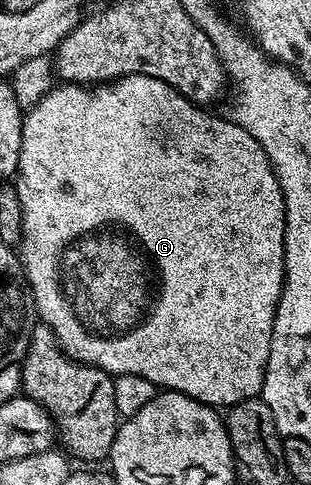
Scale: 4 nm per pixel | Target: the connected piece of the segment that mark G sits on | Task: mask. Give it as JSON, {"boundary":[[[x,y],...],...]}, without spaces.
{"boundary":[[[127,73],[125,77],[115,77],[105,84],[95,84],[87,87],[85,84],[58,83],[53,86],[34,106],[25,110],[22,118],[22,138],[20,139],[19,163],[16,172],[16,188],[20,207],[22,208],[22,239],[16,252],[19,261],[22,262],[22,276],[30,288],[37,316],[41,324],[48,325],[56,335],[59,349],[63,349],[72,360],[82,365],[91,365],[97,369],[103,369],[105,373],[114,377],[120,375],[144,375],[155,387],[161,387],[166,391],[183,393],[192,399],[196,399],[205,405],[215,407],[229,407],[241,401],[253,401],[261,394],[266,364],[270,354],[272,343],[272,331],[274,330],[274,312],[278,310],[278,300],[282,298],[282,282],[286,275],[286,252],[284,251],[284,227],[286,226],[286,208],[284,207],[284,195],[280,191],[280,183],[274,174],[272,163],[268,155],[264,155],[264,147],[256,143],[244,127],[240,127],[232,119],[226,121],[209,113],[209,108],[195,103],[189,96],[186,97],[178,89],[169,85],[169,80],[153,77],[147,73]]]}

